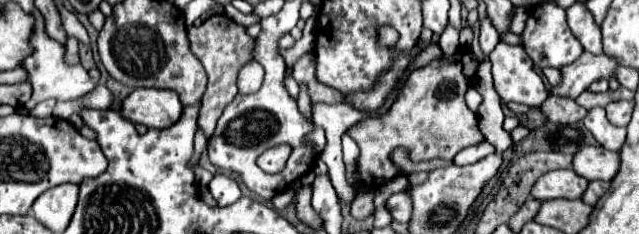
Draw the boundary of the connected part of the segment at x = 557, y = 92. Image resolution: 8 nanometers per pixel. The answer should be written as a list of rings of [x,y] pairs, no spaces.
[[[583,52],[577,58],[577,62],[561,68],[561,82],[557,86],[551,86],[549,94],[575,100],[581,92],[585,92],[589,88],[591,82],[595,82],[599,78],[609,78],[611,90],[617,90],[619,84],[613,78],[613,70],[617,66],[619,64],[613,58],[607,58],[605,54],[593,56],[593,54]]]

